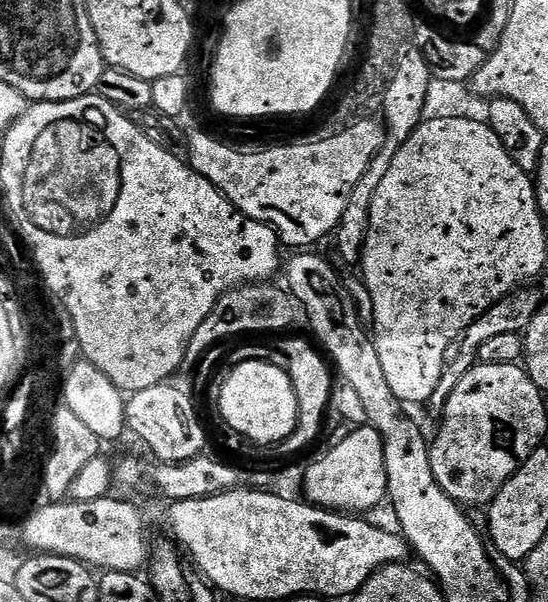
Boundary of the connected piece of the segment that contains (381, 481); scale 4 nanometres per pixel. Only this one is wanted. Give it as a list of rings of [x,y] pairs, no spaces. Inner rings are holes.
[[[369,424],[359,425],[351,429],[347,438],[342,438],[323,458],[318,458],[314,463],[310,462],[306,467],[303,488],[305,501],[322,507],[324,510],[335,512],[366,512],[373,506],[378,506],[388,498],[386,488],[386,464],[384,460],[384,444],[380,432]]]

